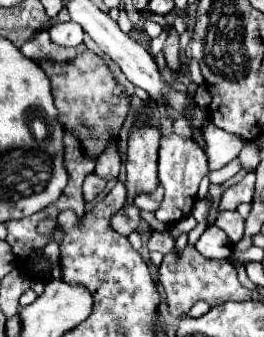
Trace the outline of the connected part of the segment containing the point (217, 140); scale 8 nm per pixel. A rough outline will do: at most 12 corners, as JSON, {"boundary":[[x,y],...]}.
{"boundary":[[203,119],[211,171],[233,161],[245,145]]}

